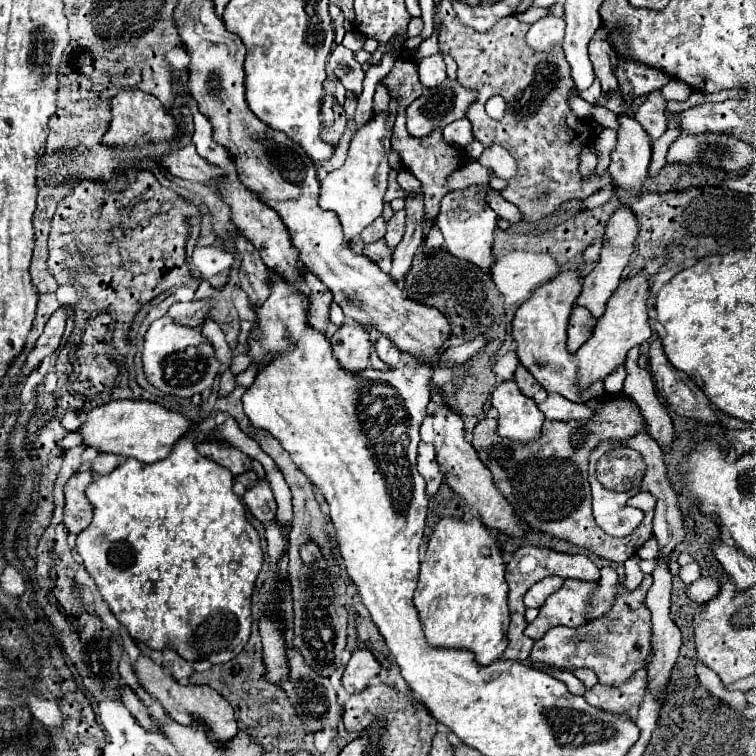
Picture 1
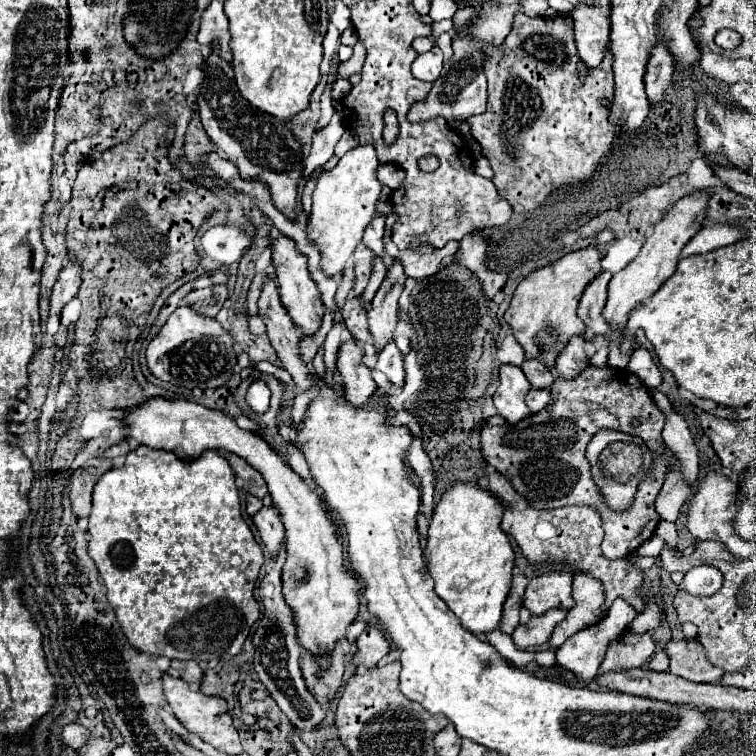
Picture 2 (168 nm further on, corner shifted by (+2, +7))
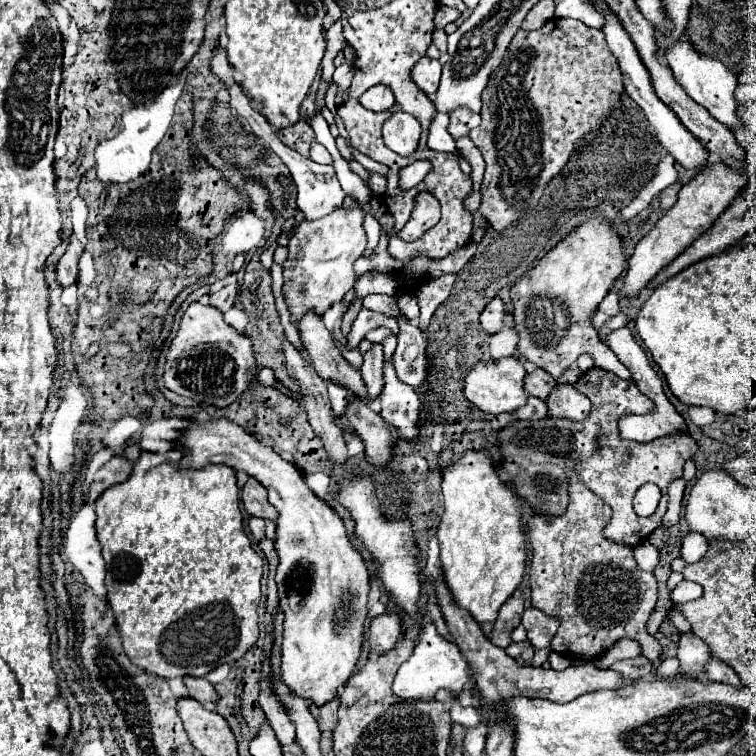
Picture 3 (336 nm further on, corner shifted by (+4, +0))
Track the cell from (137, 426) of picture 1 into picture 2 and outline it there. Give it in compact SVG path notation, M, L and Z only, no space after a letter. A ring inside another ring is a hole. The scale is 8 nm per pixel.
M156 397L140 407L134 407L124 419L130 427L130 439L142 445L172 451L178 459L196 459L208 449L222 449L246 459L258 469L268 485L272 503L286 527L286 563L282 569L282 593L292 609L296 639L300 647L312 653L316 663L326 669L330 667L330 651L338 641L346 639L348 625L356 619L360 607L360 583L352 571L344 567L342 537L338 535L336 523L328 513L324 501L296 475L288 463L278 457L268 441L252 431L244 431L236 421L218 409L208 409L192 401L170 401Z

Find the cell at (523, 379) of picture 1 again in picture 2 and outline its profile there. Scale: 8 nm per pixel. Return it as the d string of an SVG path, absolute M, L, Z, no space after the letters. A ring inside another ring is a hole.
M528 359L522 365L522 371L524 371L526 379L532 383L532 387L536 387L536 389L546 389L554 381L552 371L542 361L538 361L538 359Z

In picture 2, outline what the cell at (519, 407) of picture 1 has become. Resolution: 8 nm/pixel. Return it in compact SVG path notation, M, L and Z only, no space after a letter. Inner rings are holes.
M502 365L500 367L500 385L494 393L494 405L498 415L502 415L508 423L518 423L530 415L530 409L524 403L526 393L530 391L530 383L524 377L524 371L516 365Z

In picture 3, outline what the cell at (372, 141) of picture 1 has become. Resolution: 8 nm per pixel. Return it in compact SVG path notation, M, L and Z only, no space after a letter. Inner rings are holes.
M350 194L344 198L344 204L332 214L320 220L304 220L288 244L288 260L284 262L284 296L292 314L292 324L308 310L324 314L334 302L340 302L342 296L354 286L354 260L362 256L366 248L364 234L364 208Z

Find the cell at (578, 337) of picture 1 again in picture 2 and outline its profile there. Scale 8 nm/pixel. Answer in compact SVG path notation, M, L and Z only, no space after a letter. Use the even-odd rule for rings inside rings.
M574 337L570 339L570 343L564 347L564 351L558 355L554 369L558 371L558 375L562 375L562 379L574 379L578 377L586 363L586 351L584 351L584 339L582 337Z

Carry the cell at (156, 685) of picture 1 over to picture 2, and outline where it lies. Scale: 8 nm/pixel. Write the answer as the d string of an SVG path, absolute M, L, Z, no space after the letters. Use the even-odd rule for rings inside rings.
M164 675L162 679L164 683L164 695L176 715L176 719L194 735L198 735L202 741L210 743L214 749L222 751L222 753L228 753L228 755L238 755L242 753L242 745L240 745L240 739L238 739L238 733L232 725L232 717L226 715L228 707L226 707L226 701L220 699L220 697L208 697L200 691L192 691L192 687L182 681L182 679L174 679L172 675Z

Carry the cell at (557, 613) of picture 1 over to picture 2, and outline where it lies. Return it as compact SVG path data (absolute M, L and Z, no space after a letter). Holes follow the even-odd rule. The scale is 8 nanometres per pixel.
M548 611L542 617L532 617L526 625L518 625L516 631L512 633L512 641L518 647L532 647L532 645L542 645L550 639L556 623L560 623L566 617L566 611Z

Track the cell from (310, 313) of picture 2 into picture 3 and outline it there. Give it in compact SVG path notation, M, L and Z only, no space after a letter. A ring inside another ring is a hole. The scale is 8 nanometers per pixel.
M304 314L300 322L296 322L296 328L300 332L300 340L304 348L308 350L310 364L318 372L320 378L334 380L346 388L350 388L356 396L364 398L364 382L360 376L360 370L352 368L336 348L332 334L324 326L322 318L318 314Z

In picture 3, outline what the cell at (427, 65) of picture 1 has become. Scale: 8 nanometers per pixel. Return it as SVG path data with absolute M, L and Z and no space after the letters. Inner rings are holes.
M420 58L416 62L416 66L412 68L412 80L416 82L416 86L426 92L426 94L434 94L438 88L438 80L440 80L440 70L442 64L438 60L430 60L430 58Z

